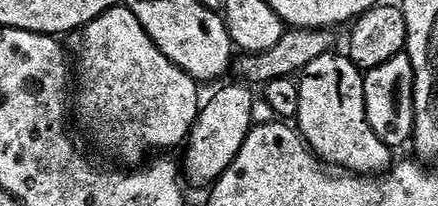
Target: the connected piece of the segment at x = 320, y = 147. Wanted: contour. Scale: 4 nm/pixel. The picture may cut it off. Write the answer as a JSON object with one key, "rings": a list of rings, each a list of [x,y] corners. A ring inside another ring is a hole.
{"rings":[[[328,52],[315,58],[315,62],[305,67],[299,80],[299,110],[295,121],[296,127],[303,139],[309,143],[309,149],[326,165],[336,166],[338,169],[363,176],[388,173],[395,157],[390,148],[375,134],[375,130],[371,130],[367,122],[365,77],[362,69],[356,68],[348,55],[337,55]]]}

